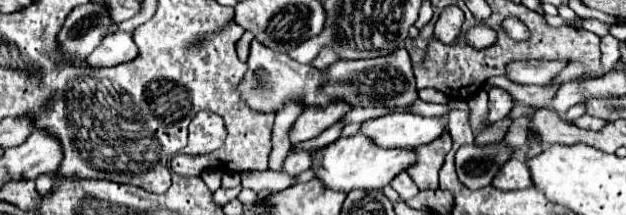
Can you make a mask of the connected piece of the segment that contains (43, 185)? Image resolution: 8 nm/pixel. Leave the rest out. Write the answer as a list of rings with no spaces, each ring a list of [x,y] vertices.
[[[41,174],[35,179],[36,189],[42,196],[47,196],[52,190],[52,179],[49,174]]]

